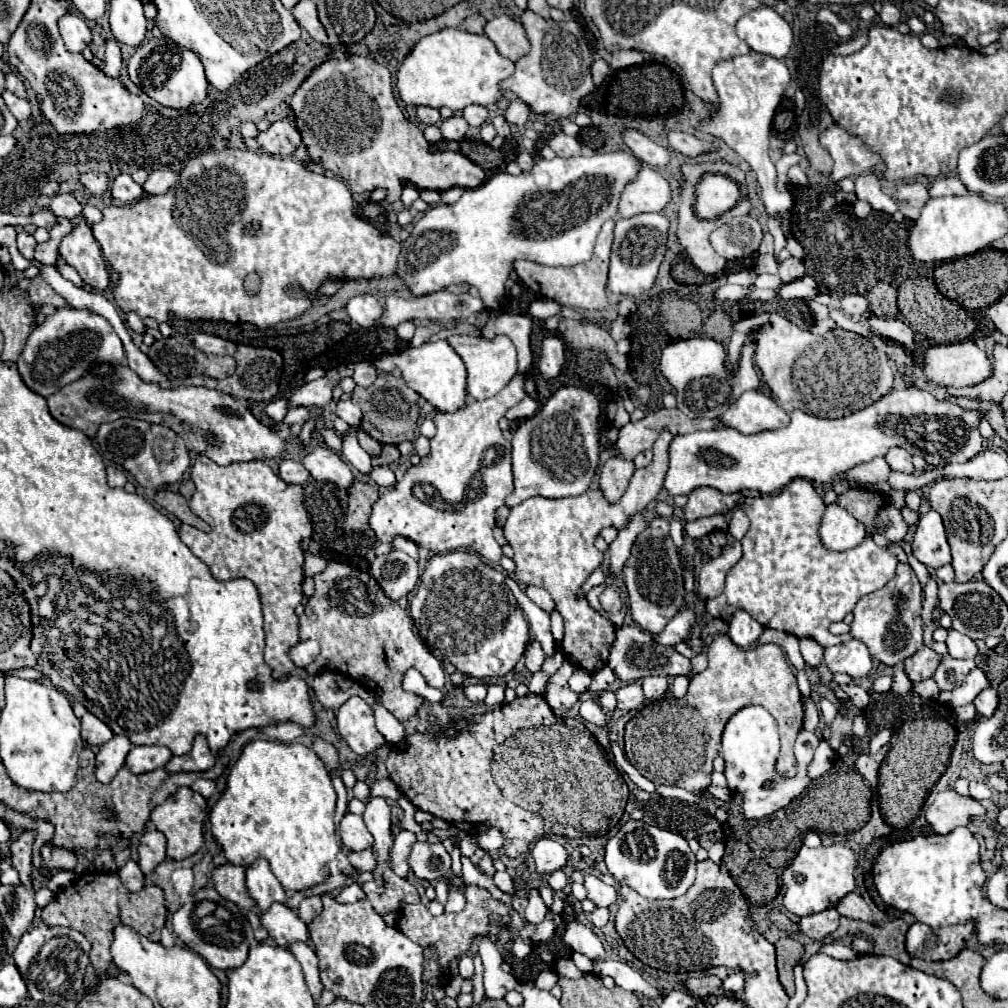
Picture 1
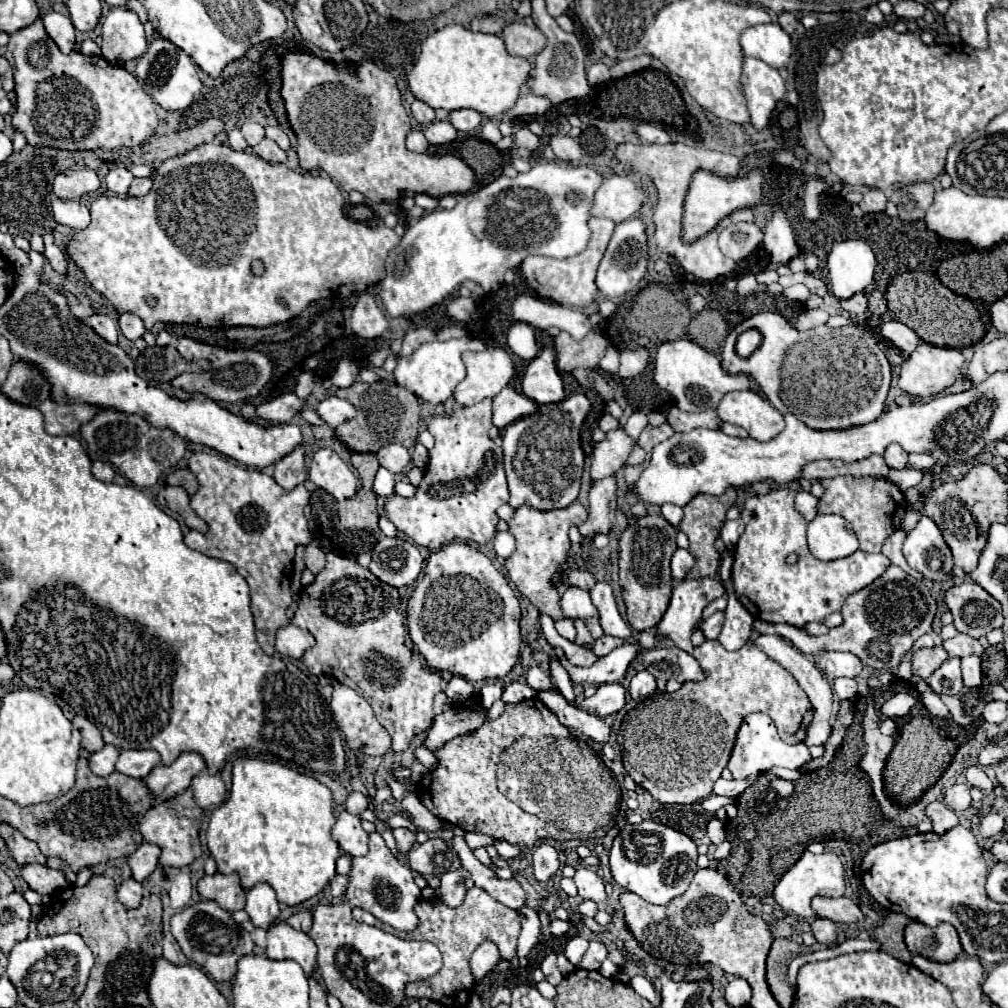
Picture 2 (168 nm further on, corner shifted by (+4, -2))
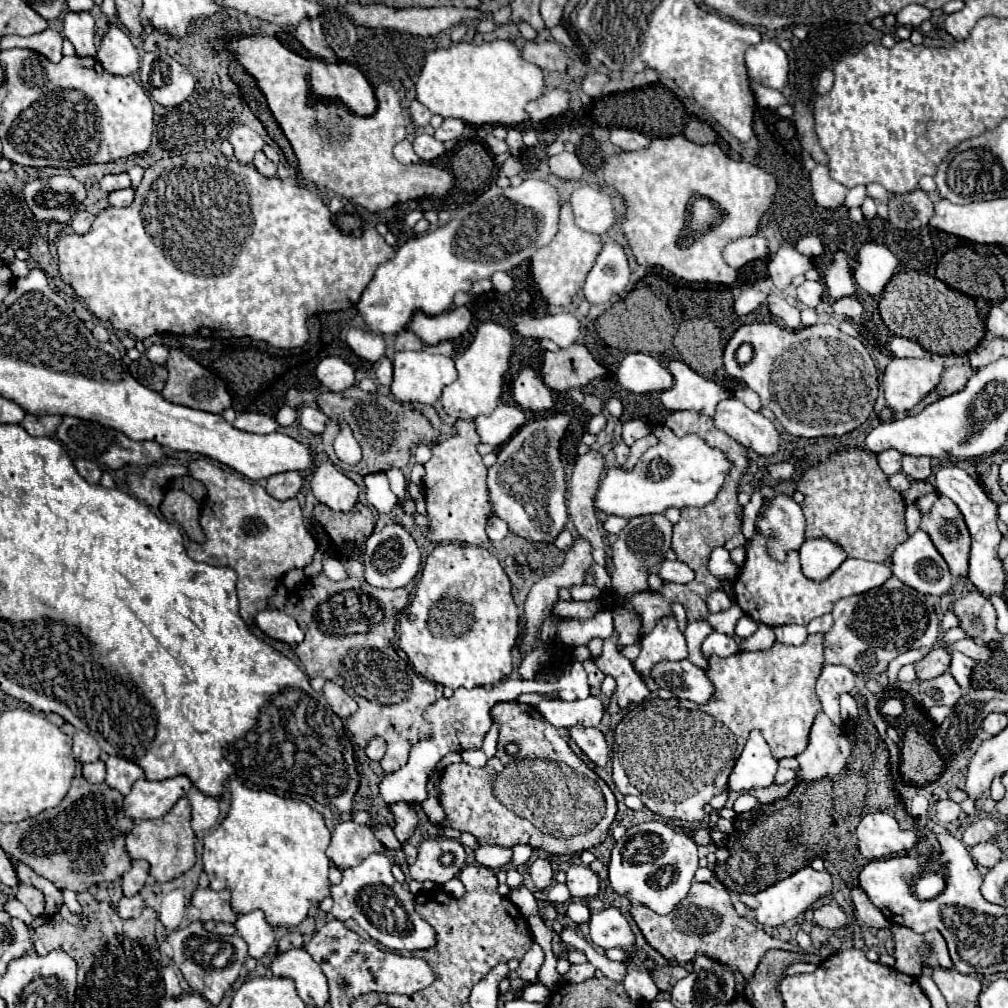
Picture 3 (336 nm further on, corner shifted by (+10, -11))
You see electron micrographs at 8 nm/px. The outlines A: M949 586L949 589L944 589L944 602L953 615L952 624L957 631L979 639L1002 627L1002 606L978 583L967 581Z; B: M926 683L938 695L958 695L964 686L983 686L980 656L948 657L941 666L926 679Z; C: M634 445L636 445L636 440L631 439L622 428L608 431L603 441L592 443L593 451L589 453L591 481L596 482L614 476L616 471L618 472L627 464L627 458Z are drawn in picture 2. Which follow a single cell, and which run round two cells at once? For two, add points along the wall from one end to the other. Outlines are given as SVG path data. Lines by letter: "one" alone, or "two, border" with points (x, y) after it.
A: one
B: two, border (960, 658), (959, 665), (964, 685)
C: one

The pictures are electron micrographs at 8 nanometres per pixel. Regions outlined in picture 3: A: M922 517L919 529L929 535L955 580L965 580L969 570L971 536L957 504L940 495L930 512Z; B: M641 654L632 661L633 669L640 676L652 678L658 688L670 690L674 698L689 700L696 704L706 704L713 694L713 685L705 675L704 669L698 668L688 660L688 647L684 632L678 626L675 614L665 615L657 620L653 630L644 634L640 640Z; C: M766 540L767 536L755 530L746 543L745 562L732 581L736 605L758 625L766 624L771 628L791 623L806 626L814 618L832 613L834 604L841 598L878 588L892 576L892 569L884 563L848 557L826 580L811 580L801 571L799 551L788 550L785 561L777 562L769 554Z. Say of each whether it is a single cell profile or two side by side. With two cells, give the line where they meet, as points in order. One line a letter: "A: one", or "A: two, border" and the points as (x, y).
A: one
B: two, border (687, 659), (661, 660), (652, 666), (649, 672), (650, 676)
C: one

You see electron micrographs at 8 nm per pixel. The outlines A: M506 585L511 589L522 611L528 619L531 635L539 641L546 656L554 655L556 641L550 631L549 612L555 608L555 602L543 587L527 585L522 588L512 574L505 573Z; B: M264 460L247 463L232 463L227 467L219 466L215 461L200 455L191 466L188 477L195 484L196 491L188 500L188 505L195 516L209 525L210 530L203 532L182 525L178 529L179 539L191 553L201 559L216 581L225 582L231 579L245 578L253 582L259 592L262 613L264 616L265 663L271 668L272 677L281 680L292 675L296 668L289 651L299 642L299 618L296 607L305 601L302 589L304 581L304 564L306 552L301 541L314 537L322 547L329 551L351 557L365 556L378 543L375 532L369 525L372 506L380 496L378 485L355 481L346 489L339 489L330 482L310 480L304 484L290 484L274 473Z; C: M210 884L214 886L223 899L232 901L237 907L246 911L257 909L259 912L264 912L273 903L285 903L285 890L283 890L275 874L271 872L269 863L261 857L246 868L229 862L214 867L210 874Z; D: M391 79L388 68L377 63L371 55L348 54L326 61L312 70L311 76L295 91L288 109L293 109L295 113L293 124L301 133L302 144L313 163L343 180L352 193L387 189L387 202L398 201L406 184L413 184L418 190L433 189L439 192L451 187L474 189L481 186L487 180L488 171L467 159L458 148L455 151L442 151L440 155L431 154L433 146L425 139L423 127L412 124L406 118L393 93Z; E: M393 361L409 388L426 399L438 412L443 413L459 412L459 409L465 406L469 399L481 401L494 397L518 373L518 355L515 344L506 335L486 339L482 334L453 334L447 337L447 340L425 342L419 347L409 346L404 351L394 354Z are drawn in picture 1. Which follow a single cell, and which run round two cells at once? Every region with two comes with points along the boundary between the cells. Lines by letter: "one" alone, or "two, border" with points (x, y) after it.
A: two, border (523, 588), (522, 590), (548, 613)
B: two, border (304, 486), (303, 505), (311, 523), (313, 536)
C: two, border (246, 868), (245, 885), (247, 892), (255, 901), (256, 908)
D: one
E: two, border (446, 340), (462, 360), (466, 369), (466, 393), (469, 398)

